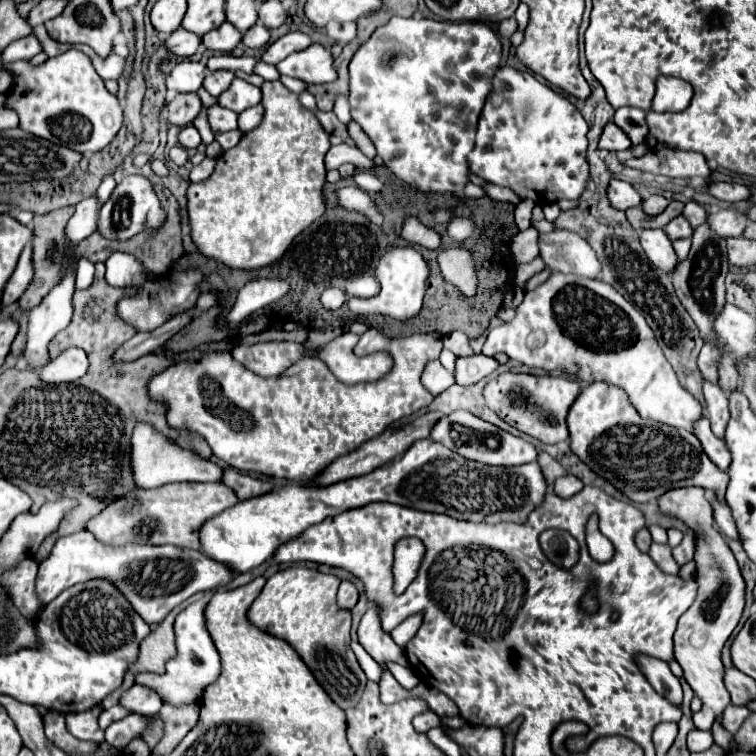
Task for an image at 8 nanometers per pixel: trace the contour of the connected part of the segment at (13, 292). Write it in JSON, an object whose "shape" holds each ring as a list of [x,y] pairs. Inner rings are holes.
{"shape":[[[26,244],[20,258],[18,258],[18,266],[10,278],[10,282],[6,284],[6,290],[2,294],[2,304],[8,306],[12,302],[16,302],[24,292],[26,288],[30,286],[34,278],[34,266],[32,266],[32,244]]]}

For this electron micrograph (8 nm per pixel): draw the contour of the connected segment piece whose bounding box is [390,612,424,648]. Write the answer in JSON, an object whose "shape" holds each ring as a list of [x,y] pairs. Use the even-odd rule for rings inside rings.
{"shape":[[[418,612],[418,614],[412,614],[412,616],[408,616],[402,624],[398,624],[392,632],[390,632],[390,636],[394,638],[394,642],[398,642],[402,648],[406,646],[406,642],[408,640],[412,640],[414,638],[414,634],[418,632],[418,628],[420,628],[420,624],[422,624],[422,612]]]}

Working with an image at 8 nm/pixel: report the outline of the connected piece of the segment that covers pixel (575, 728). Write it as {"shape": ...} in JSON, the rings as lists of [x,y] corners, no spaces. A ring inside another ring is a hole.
{"shape":[[[562,722],[554,730],[554,744],[564,744],[568,736],[578,736],[578,734],[586,734],[586,732],[588,732],[586,724],[580,724],[580,722]]]}

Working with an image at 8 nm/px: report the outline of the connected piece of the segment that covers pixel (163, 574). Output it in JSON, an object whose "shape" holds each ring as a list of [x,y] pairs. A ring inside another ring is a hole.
{"shape":[[[88,530],[74,532],[70,536],[60,536],[50,552],[50,556],[40,562],[36,590],[38,598],[46,604],[56,600],[64,590],[88,582],[88,580],[108,580],[118,592],[132,604],[132,608],[144,618],[146,624],[160,624],[170,610],[202,590],[212,590],[216,586],[226,586],[234,574],[222,568],[220,562],[208,558],[198,550],[186,550],[178,546],[152,546],[152,544],[104,544]]]}

